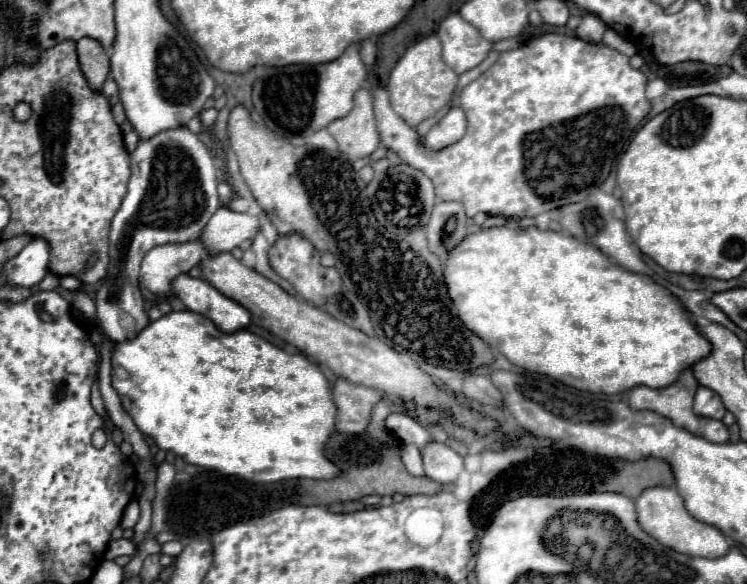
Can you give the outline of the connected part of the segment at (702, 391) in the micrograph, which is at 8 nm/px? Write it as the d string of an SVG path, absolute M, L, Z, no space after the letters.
M697 387L693 411L699 417L711 417L711 419L723 419L723 415L725 415L725 407L723 407L721 397L707 387Z

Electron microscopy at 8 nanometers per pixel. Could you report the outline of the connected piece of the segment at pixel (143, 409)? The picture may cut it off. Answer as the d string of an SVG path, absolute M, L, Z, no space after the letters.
M173 311L169 315L163 315L157 321L151 321L135 339L117 343L117 347L113 351L111 379L113 379L115 391L121 397L123 409L133 417L139 431L143 435L155 439L159 449L173 451L175 455L183 457L187 463L193 463L193 465L199 465L205 469L213 469L221 475L235 475L235 477L241 477L251 483L275 483L275 481L283 481L283 479L301 479L301 477L305 477L305 479L333 479L341 473L341 469L325 457L325 443L335 433L335 403L331 401L331 385L329 385L327 377L305 355L301 355L301 353L289 355L287 351L271 345L269 341L265 341L263 337L259 337L247 329L223 333L215 327L215 323L211 319L207 319L199 313Z

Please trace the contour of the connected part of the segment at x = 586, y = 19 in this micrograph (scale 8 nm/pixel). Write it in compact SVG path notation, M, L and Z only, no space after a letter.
M587 13L587 15L581 17L581 23L577 27L577 37L583 39L583 41L599 43L601 37L603 37L603 33L605 33L605 29L607 29L607 25L599 17Z

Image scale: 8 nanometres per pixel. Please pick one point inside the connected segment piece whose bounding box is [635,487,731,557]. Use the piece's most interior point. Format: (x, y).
(661, 512)

